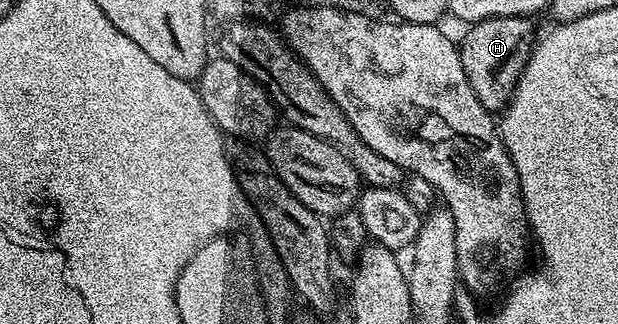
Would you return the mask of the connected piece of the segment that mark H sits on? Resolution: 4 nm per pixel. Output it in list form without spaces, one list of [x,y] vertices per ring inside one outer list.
[[[500,16],[480,20],[478,24],[468,25],[466,34],[459,40],[459,51],[467,82],[475,90],[475,98],[486,110],[500,113],[513,96],[517,79],[529,61],[535,43],[534,21],[527,16]]]

